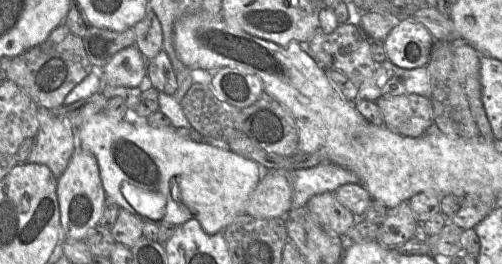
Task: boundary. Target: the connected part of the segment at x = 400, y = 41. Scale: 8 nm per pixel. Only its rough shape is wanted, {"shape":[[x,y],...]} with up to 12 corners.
{"shape":[[403,18],[383,40],[387,60],[426,66],[434,44],[427,28]]}

